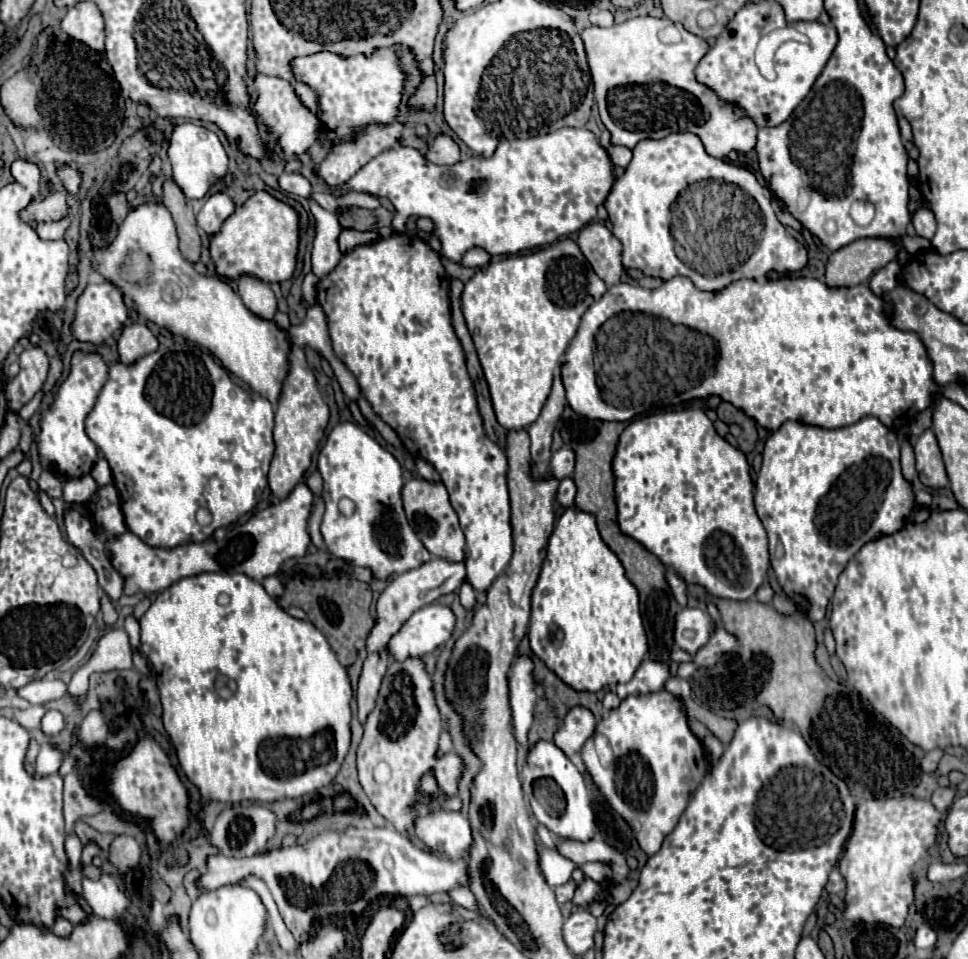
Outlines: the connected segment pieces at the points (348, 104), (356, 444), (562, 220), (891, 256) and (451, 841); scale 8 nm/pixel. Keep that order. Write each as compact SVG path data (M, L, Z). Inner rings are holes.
M391 47L375 49L369 57L359 55L339 55L321 51L307 57L295 57L291 61L291 71L295 79L315 89L317 95L317 117L321 119L319 139L323 143L335 145L355 139L369 125L389 125L399 117L399 107L403 99L403 89L407 73L399 65L399 55ZM333 119L333 121L327 121Z
M355 423L335 425L319 453L317 469L323 477L325 501L321 535L333 557L371 569L373 577L381 581L411 571L431 559L431 553L423 547L421 539L405 517L401 497L403 471L399 461L363 427ZM343 497L355 503L355 511L349 517L339 511L339 501Z
M563 127L539 137L501 141L489 159L469 157L451 167L441 167L427 161L427 157L413 147L395 147L371 159L333 194L340 197L356 191L373 197L387 197L395 205L392 229L397 233L406 231L409 217L429 217L435 223L433 235L437 235L441 241L441 255L453 263L459 263L463 253L467 253L471 247L483 247L491 255L515 255L551 245L559 237L583 229L595 219L597 207L605 201L611 185L613 165L597 137L587 129Z
M859 239L829 255L825 281L831 287L853 287L865 283L875 271L895 261L901 251L895 239Z
M435 811L419 815L415 821L415 835L439 855L451 859L467 857L471 849L471 823L467 815L455 811Z

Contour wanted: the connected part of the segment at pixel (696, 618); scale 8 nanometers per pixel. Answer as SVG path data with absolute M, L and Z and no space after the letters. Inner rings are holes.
M687 607L677 613L673 639L681 649L695 655L703 645L707 645L715 629L717 629L717 623L711 619L707 611Z

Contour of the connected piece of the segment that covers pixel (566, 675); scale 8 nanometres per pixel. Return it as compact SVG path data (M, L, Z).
M567 507L557 521L531 607L529 643L533 653L577 691L627 683L647 653L639 591L627 579L619 557L603 543L591 513Z

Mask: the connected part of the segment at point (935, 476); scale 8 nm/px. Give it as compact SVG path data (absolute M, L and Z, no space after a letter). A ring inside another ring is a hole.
M927 429L915 443L915 459L917 459L917 473L923 485L931 487L931 489L941 489L949 483L947 473L945 473L945 465L941 459L941 451L937 445L937 439L933 435L931 429Z

